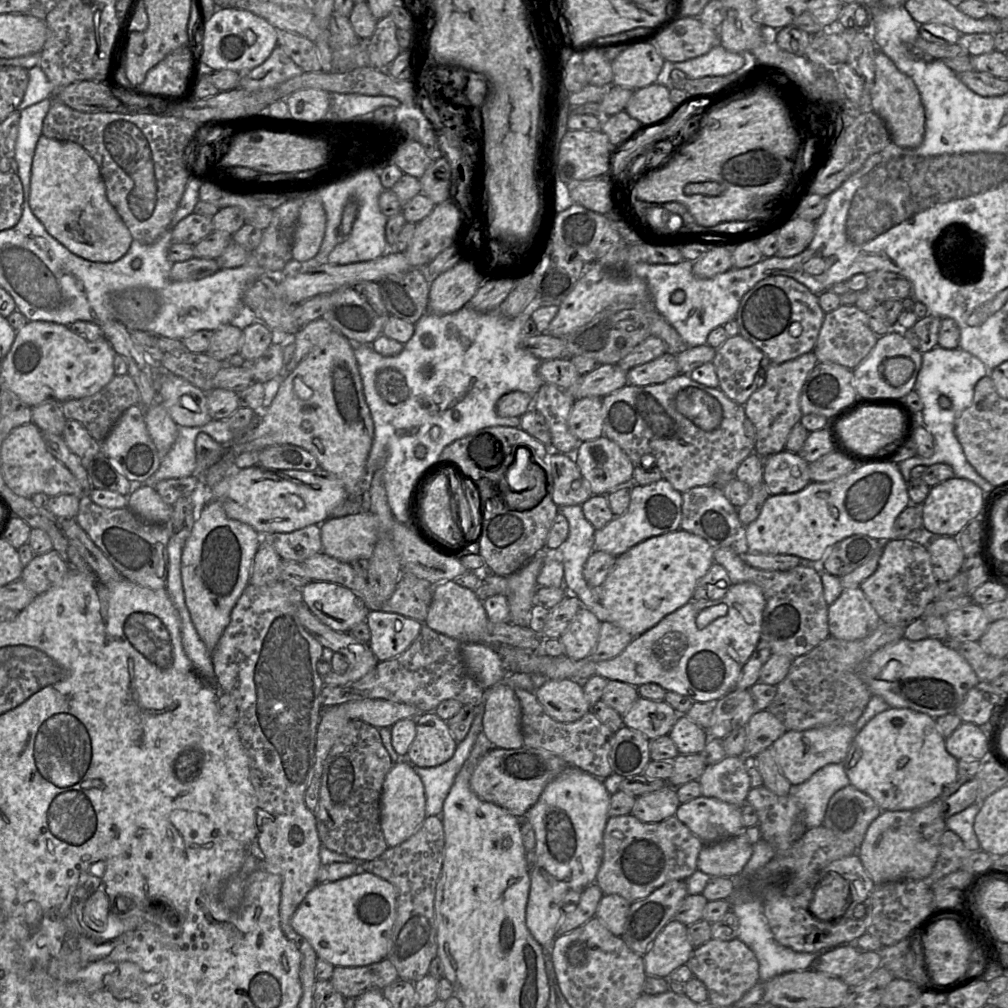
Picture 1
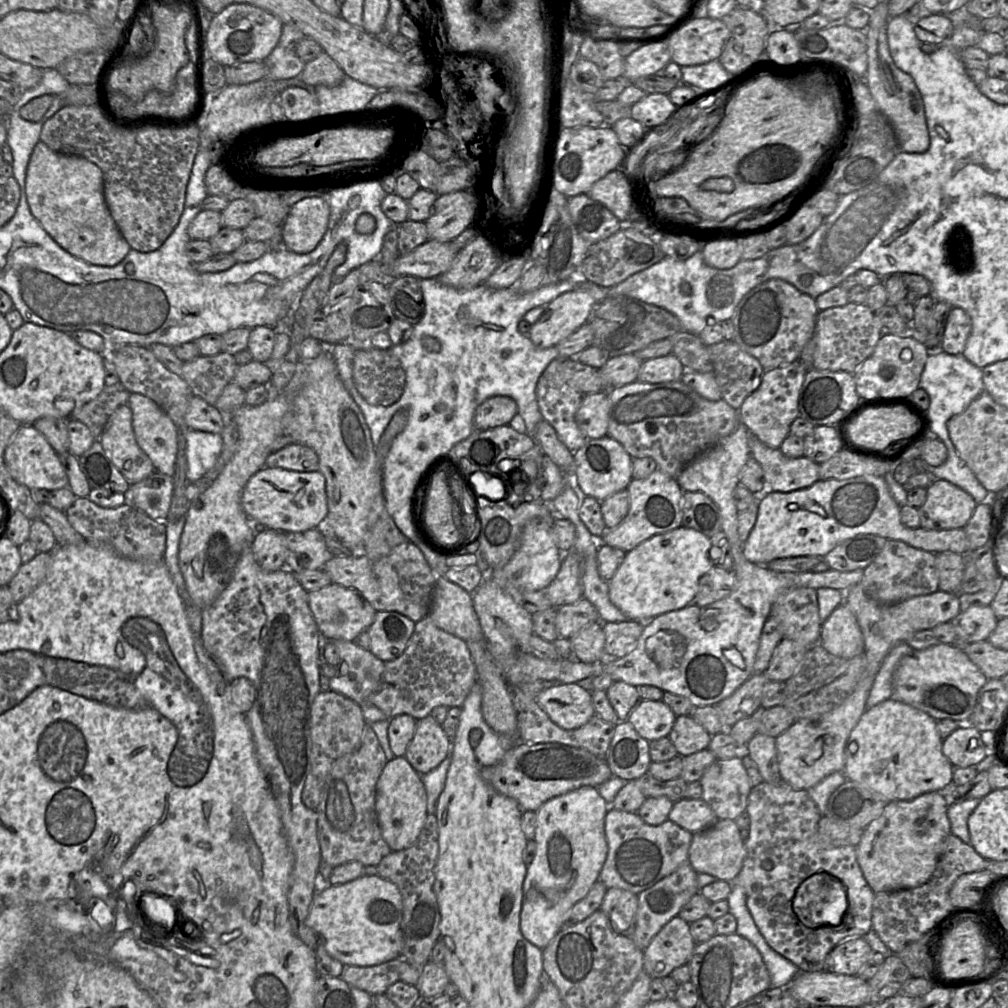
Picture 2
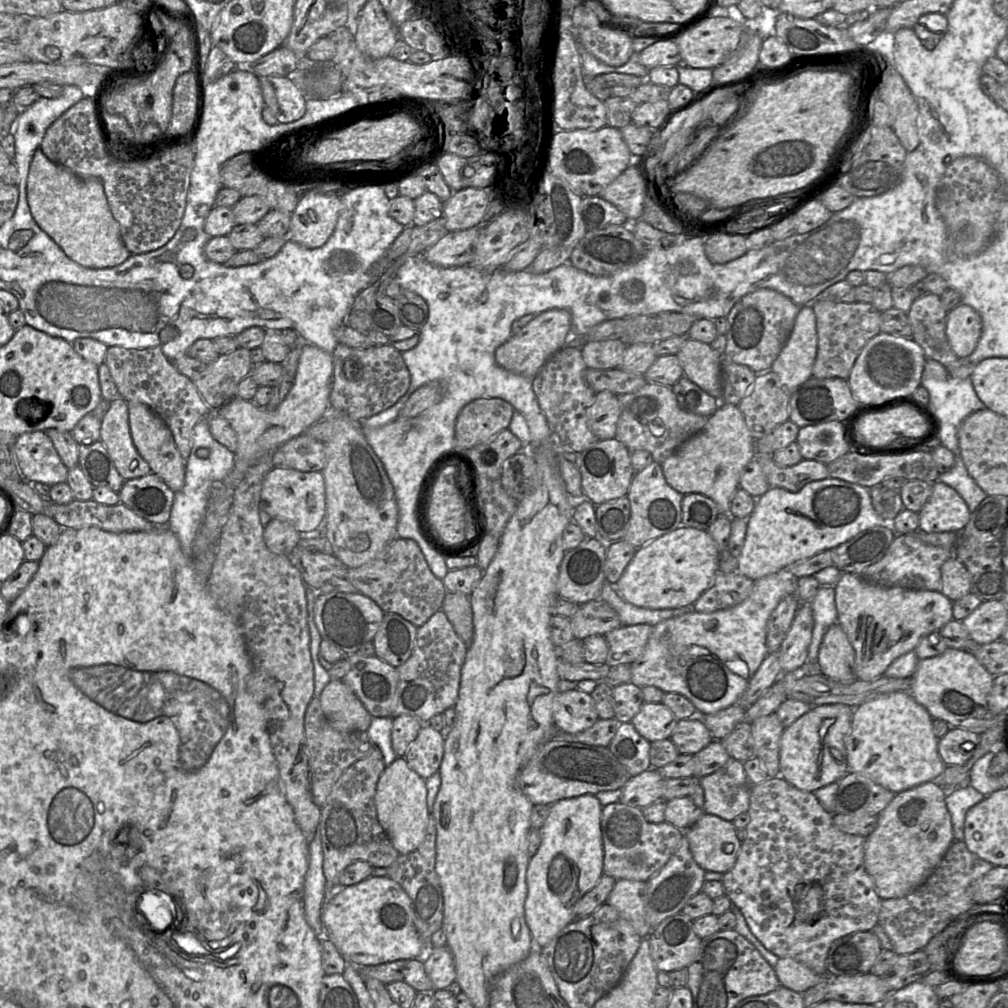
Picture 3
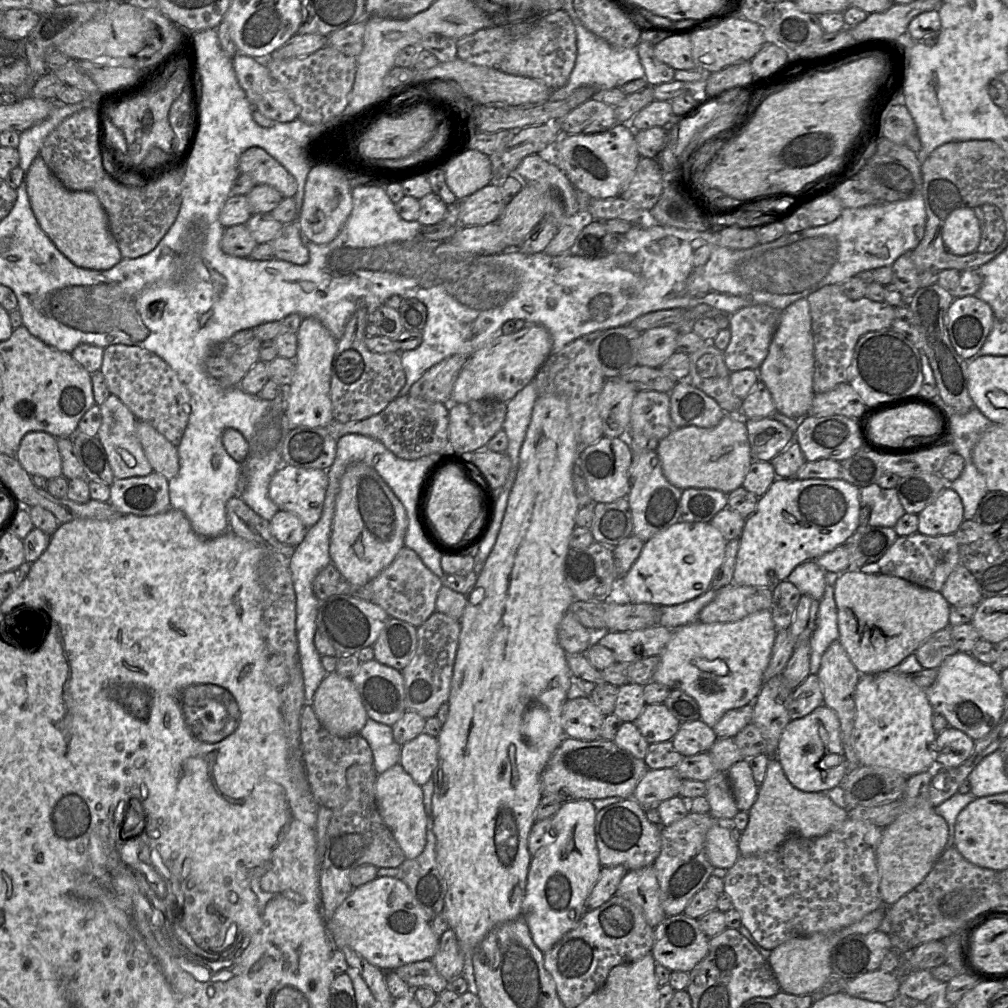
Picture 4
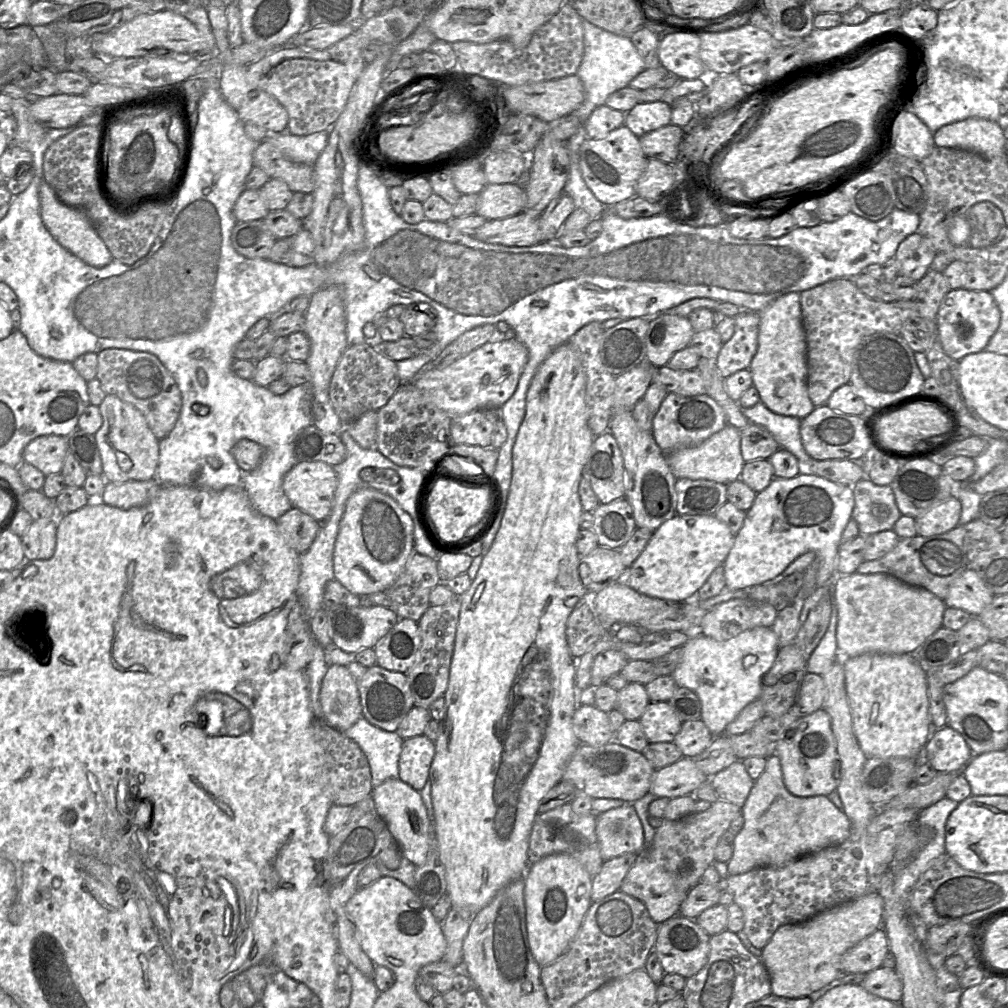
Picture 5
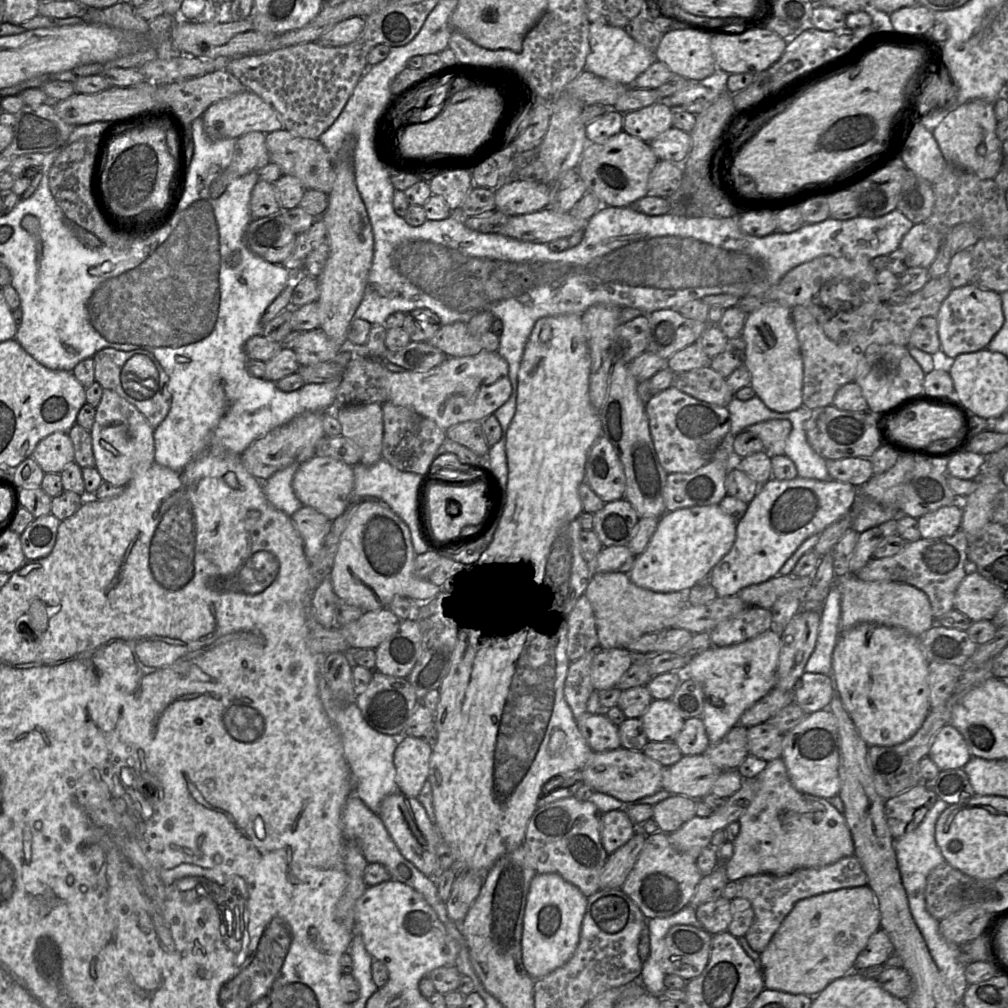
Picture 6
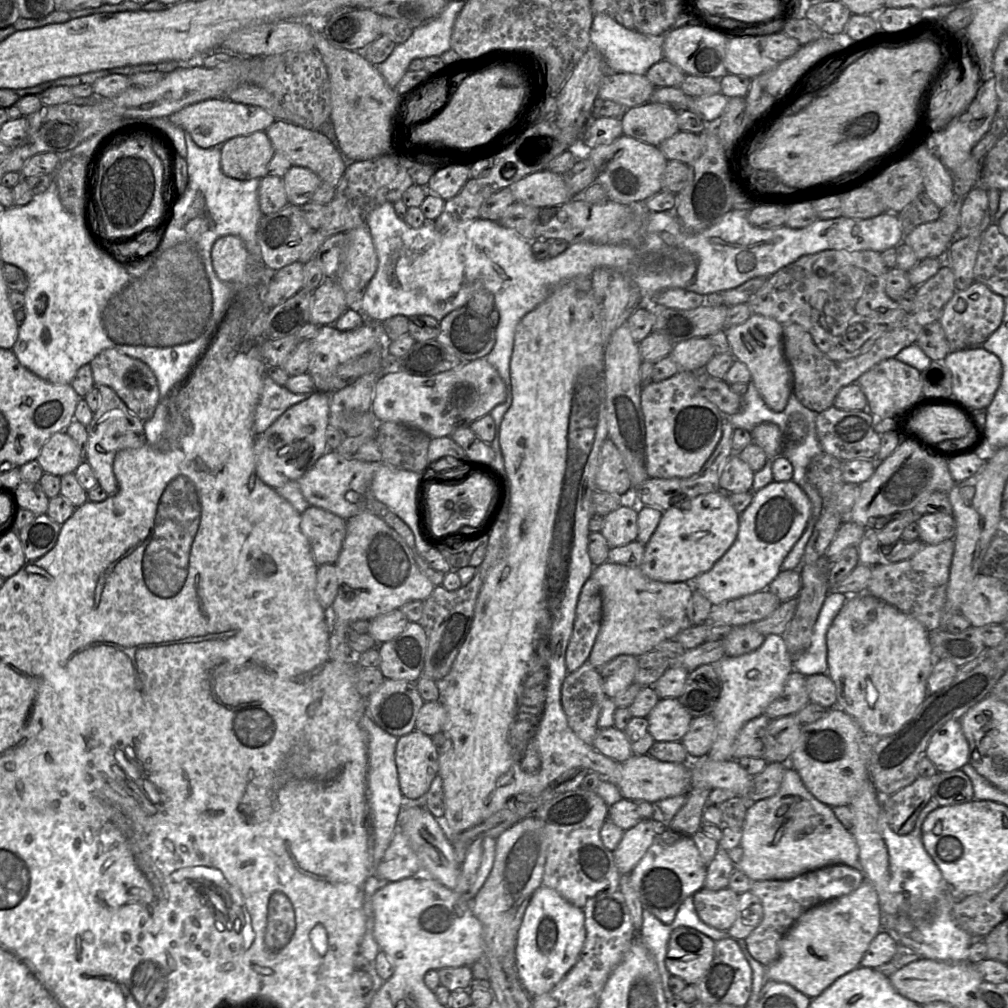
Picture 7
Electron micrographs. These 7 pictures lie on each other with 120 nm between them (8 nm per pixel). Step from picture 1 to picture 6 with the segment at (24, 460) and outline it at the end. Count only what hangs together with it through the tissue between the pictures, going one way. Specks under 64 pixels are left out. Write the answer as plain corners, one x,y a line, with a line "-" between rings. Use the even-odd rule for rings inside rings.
55,432
42,439
32,457
44,473
60,473
74,461
74,448
68,433

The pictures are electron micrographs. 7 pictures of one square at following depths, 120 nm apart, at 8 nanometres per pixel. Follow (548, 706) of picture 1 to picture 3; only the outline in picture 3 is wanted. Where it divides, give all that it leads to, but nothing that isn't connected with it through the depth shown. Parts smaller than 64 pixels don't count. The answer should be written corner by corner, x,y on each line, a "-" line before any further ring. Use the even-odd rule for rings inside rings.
575,688
556,694
553,718
557,729
575,734
590,728
599,719
599,715
591,695

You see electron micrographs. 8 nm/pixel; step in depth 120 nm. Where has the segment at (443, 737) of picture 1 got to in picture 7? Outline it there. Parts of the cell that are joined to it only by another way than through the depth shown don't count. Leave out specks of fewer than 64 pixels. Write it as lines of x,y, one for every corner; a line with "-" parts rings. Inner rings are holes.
417,730
398,738
395,763
404,800
424,796
439,772
439,755
431,738

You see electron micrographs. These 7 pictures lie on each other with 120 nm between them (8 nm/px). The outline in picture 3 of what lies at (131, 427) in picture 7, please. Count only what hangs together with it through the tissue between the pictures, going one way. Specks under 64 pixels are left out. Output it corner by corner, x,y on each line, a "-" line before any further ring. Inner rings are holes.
120,396
110,401
110,406
101,420
100,441
125,481
145,476
151,472
149,464
140,456
133,444
128,422
127,402

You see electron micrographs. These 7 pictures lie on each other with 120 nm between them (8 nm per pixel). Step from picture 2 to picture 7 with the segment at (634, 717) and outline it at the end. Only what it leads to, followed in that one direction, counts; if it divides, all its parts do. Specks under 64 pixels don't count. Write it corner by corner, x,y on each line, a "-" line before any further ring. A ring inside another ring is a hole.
662,698
647,719
648,731
655,741
681,741
693,717
678,698

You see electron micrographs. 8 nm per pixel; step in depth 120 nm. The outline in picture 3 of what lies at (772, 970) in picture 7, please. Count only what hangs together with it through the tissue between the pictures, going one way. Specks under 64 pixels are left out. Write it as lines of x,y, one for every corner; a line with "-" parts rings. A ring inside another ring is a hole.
779,958
774,971
783,987
799,993
814,987
823,977
793,958

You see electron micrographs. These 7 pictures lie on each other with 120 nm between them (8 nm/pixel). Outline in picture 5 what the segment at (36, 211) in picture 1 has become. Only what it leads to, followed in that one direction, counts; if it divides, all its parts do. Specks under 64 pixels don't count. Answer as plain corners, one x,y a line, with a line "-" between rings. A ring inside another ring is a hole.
44,179
39,187
39,199
42,221
62,247
92,267
103,267
113,260
108,248
96,233
87,216
80,210
64,204

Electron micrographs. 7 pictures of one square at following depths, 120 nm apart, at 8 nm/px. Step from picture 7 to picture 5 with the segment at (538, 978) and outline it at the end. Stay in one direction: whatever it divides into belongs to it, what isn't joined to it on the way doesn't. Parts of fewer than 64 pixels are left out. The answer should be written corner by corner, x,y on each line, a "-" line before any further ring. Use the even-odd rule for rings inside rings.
556,853
529,864
524,902
529,948
540,966
555,961
578,933
592,903
592,877
574,857

